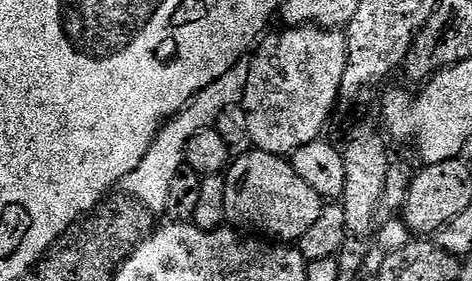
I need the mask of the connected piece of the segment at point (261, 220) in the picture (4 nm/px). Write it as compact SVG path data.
M249 150L238 161L235 159L230 171L242 176L242 181L228 173L226 182L226 215L227 221L238 219L241 227L255 228L257 235L269 238L274 242L298 242L306 231L311 230L318 222L324 207L324 200L318 196L312 186L308 186L297 174L289 159L273 156L267 152Z

